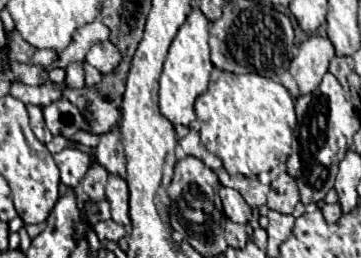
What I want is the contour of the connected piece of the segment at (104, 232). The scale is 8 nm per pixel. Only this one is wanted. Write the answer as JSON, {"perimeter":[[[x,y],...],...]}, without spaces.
{"perimeter":[[[113,220],[97,222],[97,226],[93,226],[93,230],[97,232],[99,240],[111,240],[111,242],[119,242],[127,234],[127,230],[121,224],[115,224]]]}

